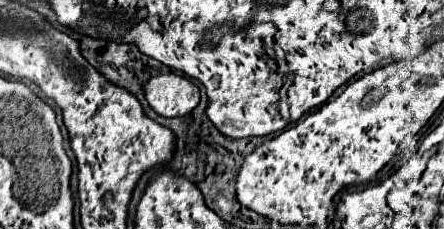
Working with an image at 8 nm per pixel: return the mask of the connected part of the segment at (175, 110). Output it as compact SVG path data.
M158 74L144 84L146 100L160 116L184 116L200 104L200 90L198 86L178 74Z

